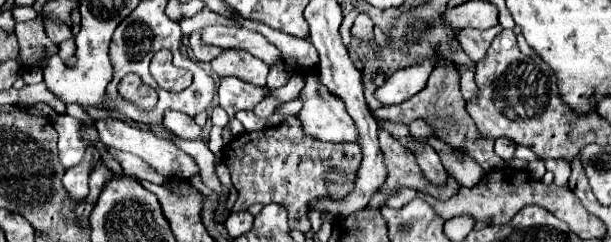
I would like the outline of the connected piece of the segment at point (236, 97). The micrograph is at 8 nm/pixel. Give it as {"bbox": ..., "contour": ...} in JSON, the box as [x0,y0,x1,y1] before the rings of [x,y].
{"bbox":[219,76,267,118],"contour":[[[223,76],[219,80],[219,106],[229,114],[229,118],[235,116],[239,110],[253,110],[261,98],[265,98],[267,90],[257,88],[249,82],[243,82],[237,76]]]}

